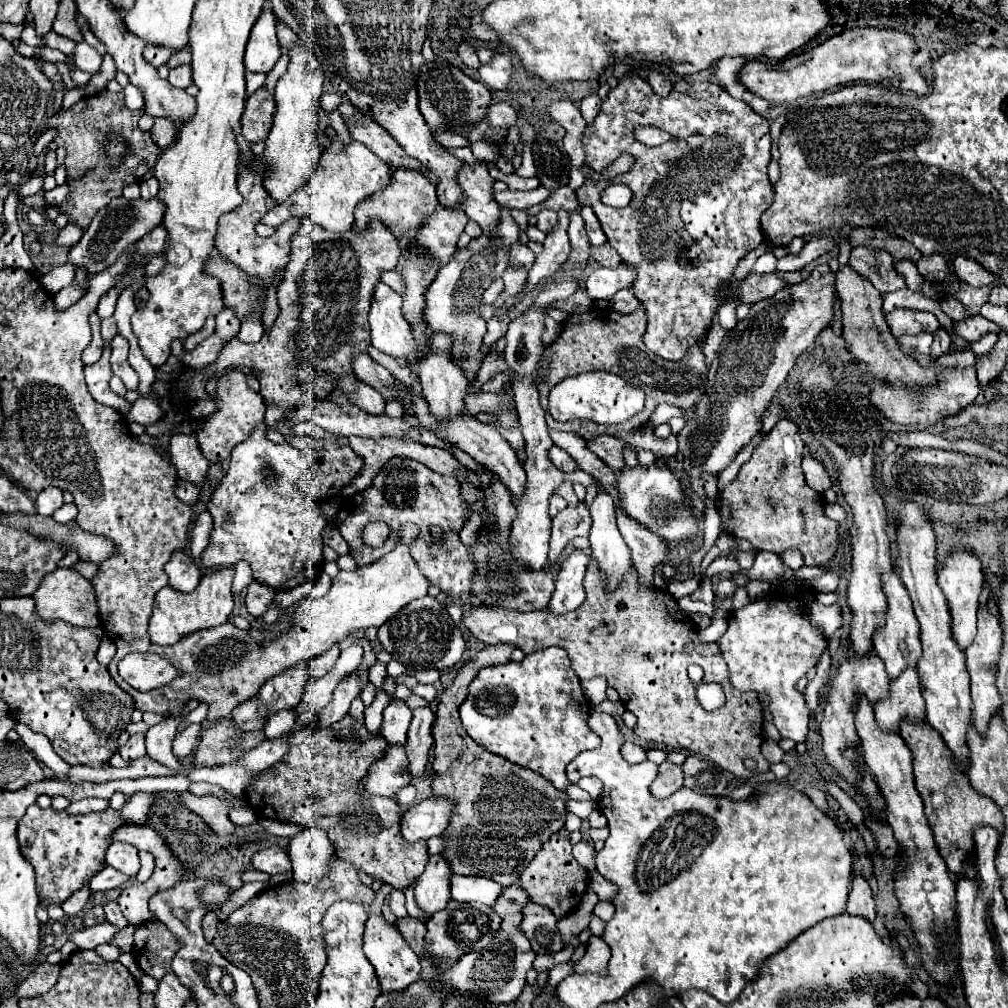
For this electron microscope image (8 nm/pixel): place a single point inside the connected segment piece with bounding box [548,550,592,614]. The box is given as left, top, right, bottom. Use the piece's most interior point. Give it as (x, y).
(569, 594)

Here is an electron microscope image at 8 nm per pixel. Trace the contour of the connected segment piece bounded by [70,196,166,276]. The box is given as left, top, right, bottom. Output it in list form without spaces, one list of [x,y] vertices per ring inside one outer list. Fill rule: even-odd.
[[[124,196],[110,200],[110,204],[106,208],[102,208],[102,212],[98,212],[98,216],[94,216],[92,224],[86,228],[80,242],[70,250],[70,260],[74,262],[74,266],[84,266],[88,276],[94,276],[94,274],[106,270],[108,266],[112,266],[116,262],[120,252],[128,244],[140,240],[158,222],[162,222],[164,212],[166,212],[166,208],[162,208],[162,200],[158,200],[156,196],[150,200],[142,200],[142,198],[126,200]]]

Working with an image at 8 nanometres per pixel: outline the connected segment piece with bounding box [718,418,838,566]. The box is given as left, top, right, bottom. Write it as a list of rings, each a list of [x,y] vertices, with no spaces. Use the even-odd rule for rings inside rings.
[[[786,418],[778,420],[774,424],[774,428],[764,436],[764,440],[754,448],[750,460],[740,468],[740,474],[736,476],[736,480],[730,482],[720,492],[718,514],[722,520],[724,532],[732,538],[744,538],[744,540],[752,542],[758,550],[776,552],[776,554],[782,554],[782,552],[794,548],[794,550],[800,550],[806,566],[824,566],[836,554],[838,522],[824,516],[822,496],[818,492],[814,492],[812,488],[808,488],[808,484],[804,482],[804,474],[800,468],[802,450],[804,450],[804,444],[800,440],[798,426]]]

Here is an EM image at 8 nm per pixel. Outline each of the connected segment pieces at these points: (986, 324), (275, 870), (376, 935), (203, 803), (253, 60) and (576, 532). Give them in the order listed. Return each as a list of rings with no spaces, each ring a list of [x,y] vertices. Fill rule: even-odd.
[[[970,316],[962,322],[954,322],[954,332],[968,342],[976,342],[986,332],[1000,332],[1000,326],[990,320],[984,320],[982,316]]]
[[[272,846],[272,848],[256,852],[254,858],[252,858],[252,864],[254,864],[256,870],[266,872],[270,876],[272,874],[286,874],[286,872],[292,870],[288,854],[282,848],[278,848],[278,846]]]
[[[372,912],[366,922],[366,932],[364,932],[364,954],[370,960],[370,964],[376,968],[378,982],[380,982],[382,990],[386,990],[386,992],[404,990],[412,982],[420,980],[420,958],[404,942],[400,932],[392,924],[388,924],[382,916],[376,916]]]
[[[188,790],[180,794],[180,800],[186,808],[198,812],[218,836],[230,836],[232,832],[236,832],[234,824],[228,820],[228,802],[214,796],[194,796]]]
[[[270,8],[262,10],[246,44],[244,64],[250,72],[270,72],[280,58],[280,42],[276,38],[276,14]]]
[[[578,502],[576,508],[564,508],[552,518],[552,538],[550,538],[550,554],[552,562],[558,560],[564,546],[576,536],[588,536],[590,532],[590,514],[584,502]]]

